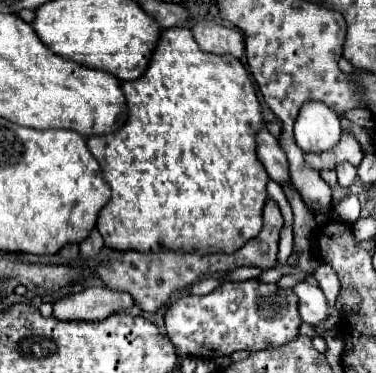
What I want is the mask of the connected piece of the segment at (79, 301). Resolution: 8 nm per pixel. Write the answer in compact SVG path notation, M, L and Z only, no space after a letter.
M93 286L79 294L65 296L53 304L53 314L59 320L103 320L109 314L127 310L133 298L109 286Z

